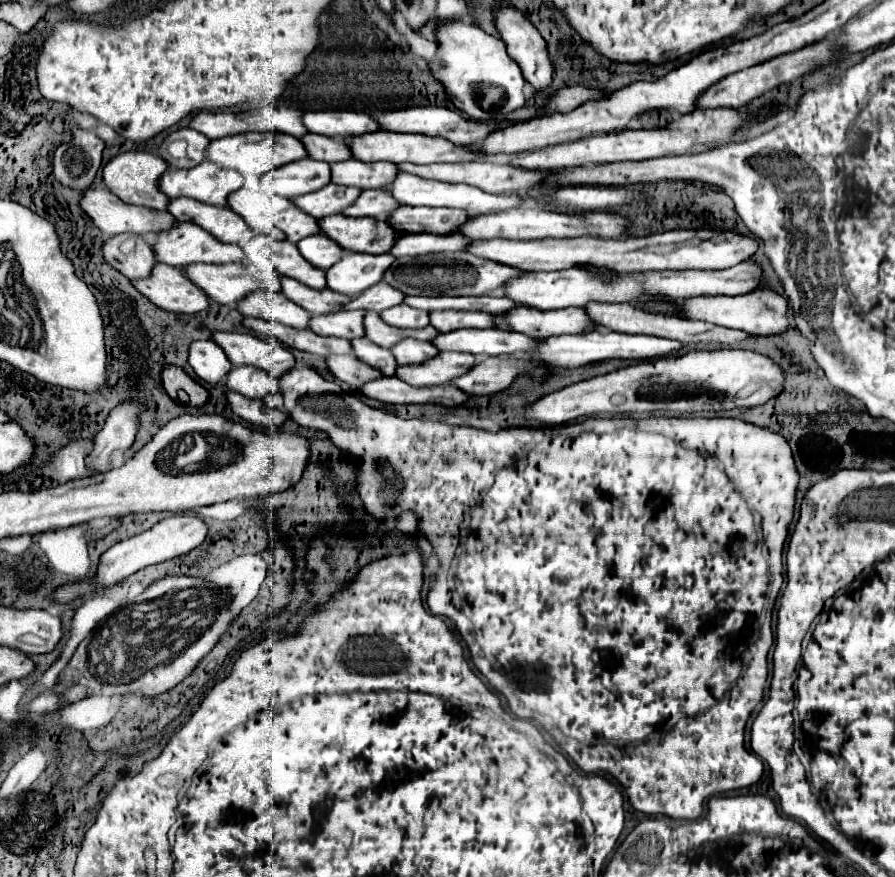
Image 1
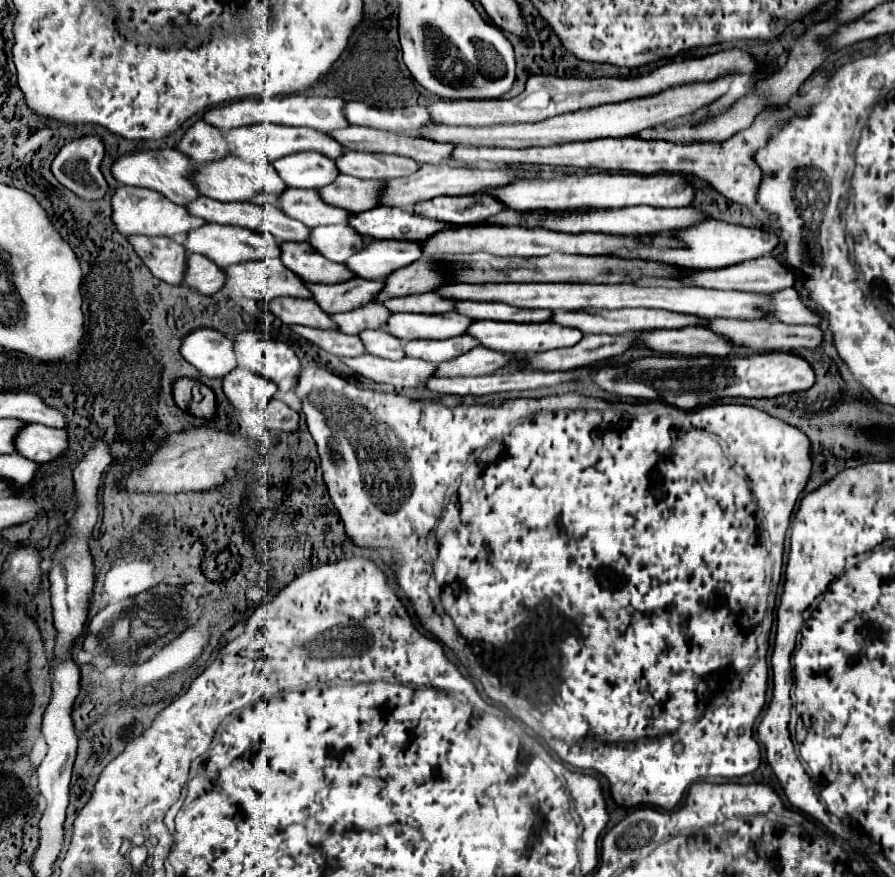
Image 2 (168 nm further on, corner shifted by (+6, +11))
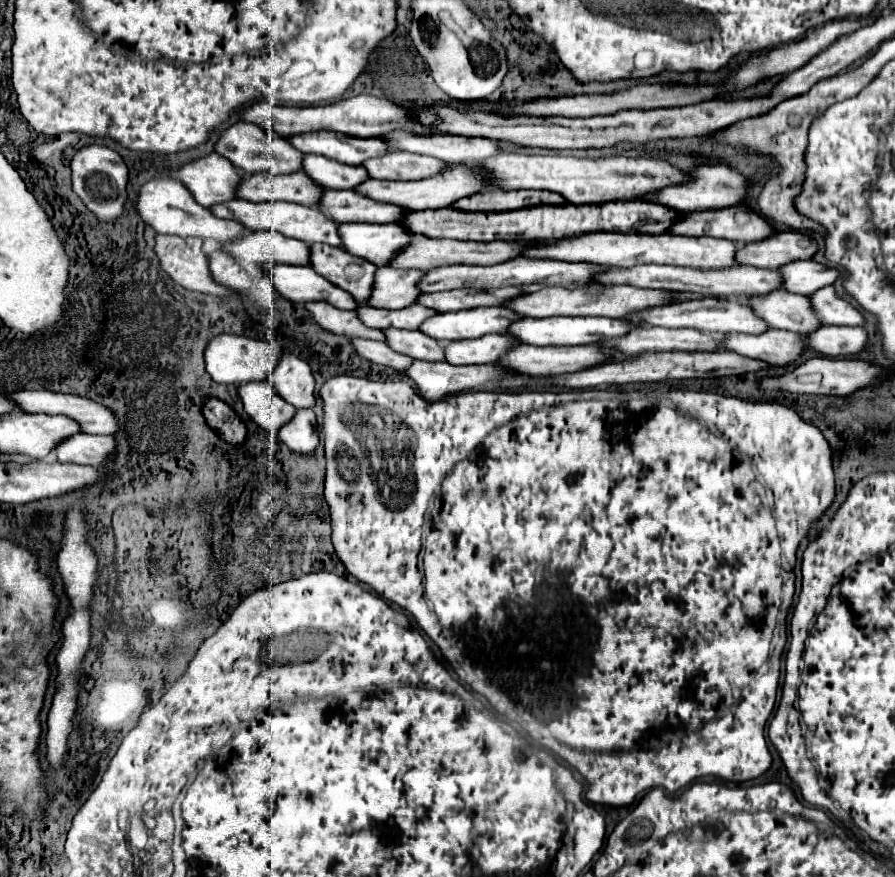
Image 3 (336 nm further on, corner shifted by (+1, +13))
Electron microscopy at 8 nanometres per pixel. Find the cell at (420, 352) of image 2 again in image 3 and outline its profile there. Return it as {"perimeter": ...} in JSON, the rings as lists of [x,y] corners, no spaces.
{"perimeter":[[[484,335],[478,339],[448,343],[444,357],[450,365],[486,365],[494,363],[500,355],[516,345],[518,341],[508,339],[506,335]]]}

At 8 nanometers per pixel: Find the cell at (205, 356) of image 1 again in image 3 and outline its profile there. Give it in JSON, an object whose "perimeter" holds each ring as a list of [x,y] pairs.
{"perimeter":[[[222,333],[222,335],[216,335],[214,339],[210,339],[210,343],[206,345],[204,363],[206,363],[208,375],[216,383],[240,385],[240,383],[246,383],[246,381],[268,379],[270,371],[276,367],[278,355],[280,355],[280,349],[274,347],[274,345],[270,345],[270,343],[266,343],[266,341]]]}

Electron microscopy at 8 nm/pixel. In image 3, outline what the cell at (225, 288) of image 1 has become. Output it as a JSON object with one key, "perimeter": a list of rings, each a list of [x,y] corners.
{"perimeter":[[[272,265],[264,267],[274,279],[276,291],[290,303],[326,301],[338,309],[356,309],[352,295],[334,287],[328,279],[306,265]]]}

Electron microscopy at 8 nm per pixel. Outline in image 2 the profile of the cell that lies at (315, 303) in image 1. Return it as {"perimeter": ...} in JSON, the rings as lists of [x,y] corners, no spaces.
{"perimeter":[[[355,277],[341,285],[309,285],[309,289],[313,289],[313,299],[321,305],[321,309],[333,315],[375,301],[385,289],[385,283]]]}

